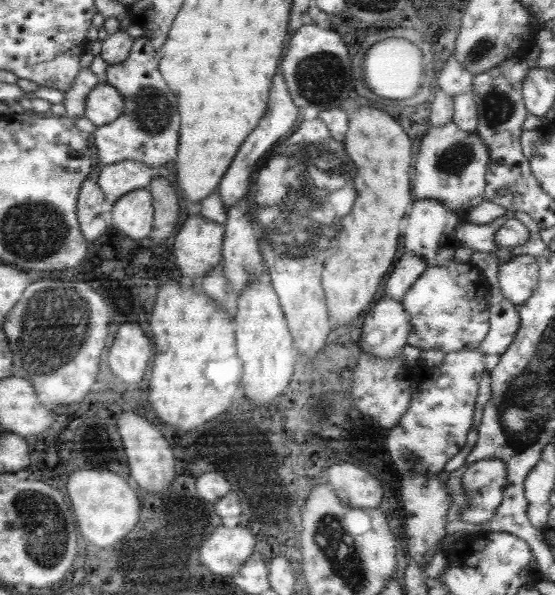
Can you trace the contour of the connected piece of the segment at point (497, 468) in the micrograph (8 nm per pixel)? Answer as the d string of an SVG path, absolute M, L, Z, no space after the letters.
M491 458L472 462L465 469L461 484L469 496L469 505L463 507L461 520L473 524L491 521L503 501L507 466L499 458Z

